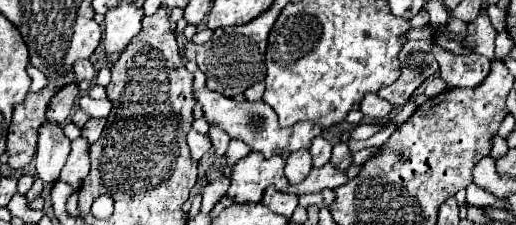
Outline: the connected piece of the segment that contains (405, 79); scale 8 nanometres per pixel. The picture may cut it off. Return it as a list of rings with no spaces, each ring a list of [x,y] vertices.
[[[407,40],[399,54],[401,76],[391,84],[381,88],[377,94],[389,100],[393,106],[403,106],[429,76],[439,70],[439,64],[431,52],[431,40]]]

